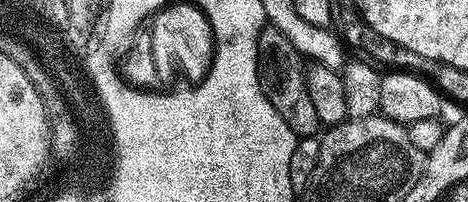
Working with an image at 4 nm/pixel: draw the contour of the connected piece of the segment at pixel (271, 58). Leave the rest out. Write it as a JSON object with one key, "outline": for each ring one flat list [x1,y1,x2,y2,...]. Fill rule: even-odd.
{"outline":[[261,27,260,35,256,38,256,76,266,101,274,105,278,117,290,125,296,136,312,137,321,130,322,124,314,110,314,101,310,101,306,60,298,53,298,49,294,49,294,45,290,45,288,38,282,37,277,27]]}

